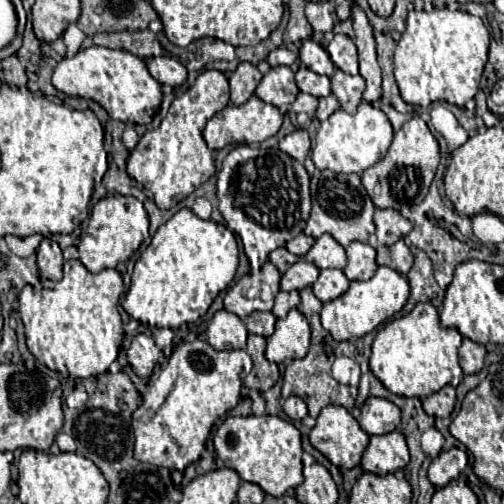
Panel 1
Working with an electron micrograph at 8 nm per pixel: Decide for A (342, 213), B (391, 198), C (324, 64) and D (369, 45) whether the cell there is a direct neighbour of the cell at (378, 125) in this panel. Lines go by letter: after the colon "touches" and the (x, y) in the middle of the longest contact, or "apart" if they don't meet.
A: touches (338, 172)
B: touches (383, 156)
C: apart
D: touches (369, 102)

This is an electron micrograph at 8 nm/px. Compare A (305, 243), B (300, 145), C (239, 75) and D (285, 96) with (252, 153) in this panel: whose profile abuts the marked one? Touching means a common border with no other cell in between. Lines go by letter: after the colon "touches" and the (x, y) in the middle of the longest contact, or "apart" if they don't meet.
A: touches (292, 237)
B: touches (288, 154)
C: apart
D: apart

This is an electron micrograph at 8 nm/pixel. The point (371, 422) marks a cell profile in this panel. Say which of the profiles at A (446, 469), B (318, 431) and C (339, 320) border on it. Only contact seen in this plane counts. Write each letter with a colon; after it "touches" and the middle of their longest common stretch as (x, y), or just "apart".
A: apart
B: touches (362, 428)
C: apart

